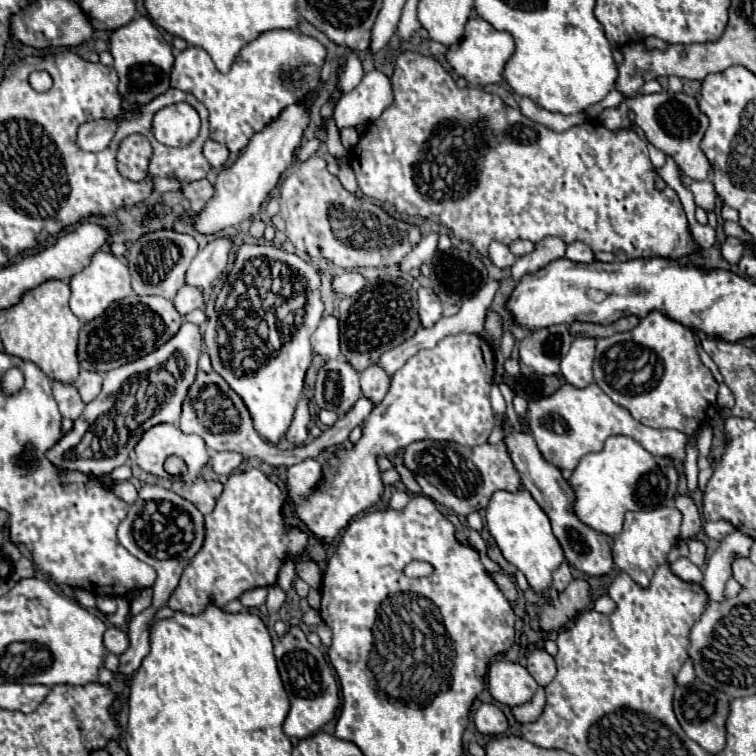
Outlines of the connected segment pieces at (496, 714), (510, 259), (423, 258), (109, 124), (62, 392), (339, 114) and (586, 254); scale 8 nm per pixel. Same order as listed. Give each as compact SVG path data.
M482 704L474 714L474 724L480 734L502 736L508 730L508 720L504 712L494 704Z
M492 242L490 246L490 258L492 258L492 264L498 266L498 268L506 268L510 270L510 266L516 262L516 256L506 248L506 246L500 246L500 242Z
M430 232L400 264L400 268L404 272L410 272L412 268L420 268L422 264L430 264L436 256L436 242L438 242L438 236L434 232Z
M118 118L86 122L78 130L78 146L82 150L92 150L92 152L104 150L110 144L116 128L118 128Z
M54 382L54 398L56 398L58 408L60 408L64 418L70 418L70 420L80 418L80 414L84 410L84 402L80 400L80 396L78 396L74 386Z
M372 70L372 72L364 74L362 82L360 82L352 92L344 94L344 96L338 100L338 104L336 104L336 108L334 108L334 122L336 122L338 130L348 128L348 126L356 128L356 126L360 126L360 124L374 122L390 104L392 104L392 86L390 86L390 80L388 80L382 72Z
M572 242L566 250L566 256L572 262L594 262L594 250L590 246L586 246L584 242Z

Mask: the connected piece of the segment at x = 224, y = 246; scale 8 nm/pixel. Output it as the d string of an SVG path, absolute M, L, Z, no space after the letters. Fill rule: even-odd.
M222 236L212 242L208 242L198 256L192 260L190 270L186 274L186 284L190 286L200 286L204 294L212 292L212 280L222 274L226 268L228 256L232 250L232 238Z

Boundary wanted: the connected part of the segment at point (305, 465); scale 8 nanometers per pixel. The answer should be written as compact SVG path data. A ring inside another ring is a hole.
M304 460L288 468L288 494L292 500L310 496L322 482L322 464L318 460Z

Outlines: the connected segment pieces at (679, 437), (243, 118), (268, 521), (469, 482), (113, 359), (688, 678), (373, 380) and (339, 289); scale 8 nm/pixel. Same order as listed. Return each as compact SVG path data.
M566 384L560 390L556 390L552 396L530 402L528 408L530 408L528 426L532 430L540 454L544 456L546 462L554 464L560 470L564 468L574 470L584 454L600 452L604 448L606 438L614 434L624 434L634 438L654 456L670 456L678 470L682 470L686 458L686 444L696 446L696 436L688 436L678 430L656 430L640 424L638 420L632 418L632 414L624 406L614 404L596 384L582 390Z
M270 30L260 34L256 40L252 40L248 46L240 50L228 74L222 74L214 66L208 52L196 46L188 46L184 52L176 56L174 70L172 70L172 88L194 94L210 112L210 138L216 142L224 142L230 152L238 154L240 150L246 148L246 144L256 132L260 132L268 122L278 118L284 106L296 104L306 96L312 98L310 92L318 92L318 88L322 86L320 68L324 64L324 58L326 58L326 48L318 40L304 36L296 30Z
M258 468L234 472L228 476L228 482L224 484L224 490L216 502L216 508L204 516L204 544L200 552L192 558L192 562L186 566L186 570L180 576L180 584L174 590L172 598L168 600L168 606L174 612L184 614L200 614L206 610L208 604L214 606L226 606L228 602L240 598L246 590L260 588L260 586L274 586L278 580L278 570L282 568L284 560L288 556L302 556L308 546L308 532L288 526L282 516L282 506L286 502L286 492L272 482L264 472Z
M420 440L404 448L404 466L412 470L424 496L428 496L436 504L442 504L456 516L468 516L472 512L484 510L492 494L498 490L518 492L522 488L520 474L516 472L504 442L486 442L482 446L470 448L456 442Z
M128 296L116 304L112 304L104 316L88 322L80 330L78 358L84 370L96 370L100 374L134 362L142 358L162 344L166 344L182 326L184 318L174 308L174 304L160 296Z
M688 658L688 660L684 662L684 666L682 666L682 670L678 672L676 682L678 682L680 686L686 686L686 684L690 684L694 678L696 678L696 674L694 674L694 664L692 664L692 658Z
M370 364L362 374L360 374L360 386L364 398L368 398L372 404L380 404L390 388L392 376L380 366L380 364Z
M344 272L344 274L340 274L340 276L336 276L336 278L332 280L332 290L334 290L336 294L352 296L352 294L356 294L358 290L362 290L364 284L366 284L366 280L364 280L364 276L360 276L358 272Z

